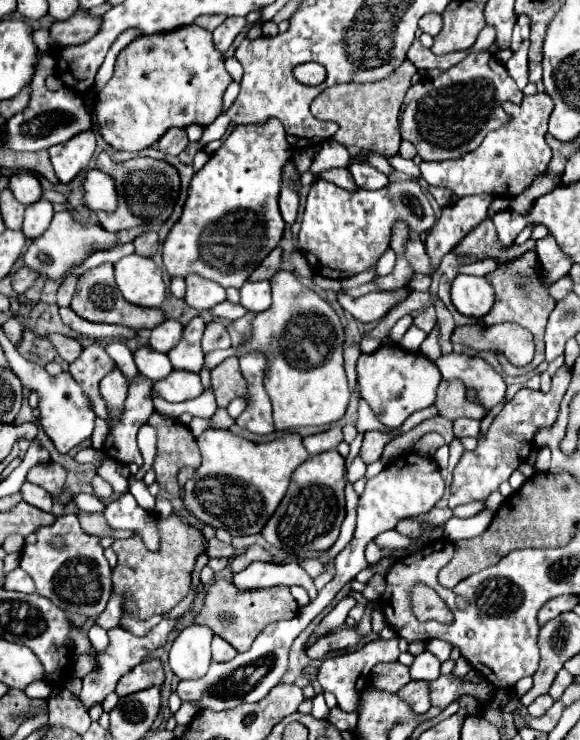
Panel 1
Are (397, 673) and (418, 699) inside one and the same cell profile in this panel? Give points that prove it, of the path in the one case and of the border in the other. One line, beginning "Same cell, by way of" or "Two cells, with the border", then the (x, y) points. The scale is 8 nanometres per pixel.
Two cells, with the border (397, 694), (397, 692), (402, 687), (404, 687), (404, 685), (407, 685), (411, 680)

